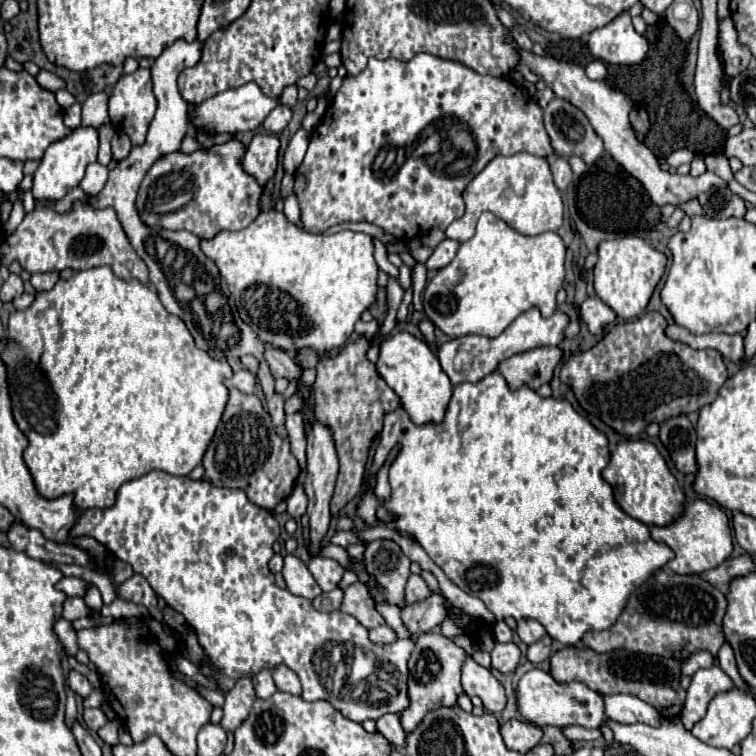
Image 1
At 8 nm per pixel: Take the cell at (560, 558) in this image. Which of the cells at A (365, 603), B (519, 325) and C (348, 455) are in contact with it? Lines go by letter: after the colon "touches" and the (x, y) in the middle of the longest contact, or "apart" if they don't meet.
A: apart
B: touches (475, 382)
C: touches (384, 414)

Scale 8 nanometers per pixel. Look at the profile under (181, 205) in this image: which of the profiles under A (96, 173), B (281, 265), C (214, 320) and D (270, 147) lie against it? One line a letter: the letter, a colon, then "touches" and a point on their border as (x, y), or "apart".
A: apart
B: touches (231, 229)
C: touches (138, 210)
D: touches (250, 173)

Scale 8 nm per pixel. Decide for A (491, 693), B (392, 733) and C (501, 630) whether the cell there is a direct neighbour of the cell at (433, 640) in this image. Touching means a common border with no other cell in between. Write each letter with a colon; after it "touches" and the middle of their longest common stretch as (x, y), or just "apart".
A: touches (460, 675)
B: touches (401, 725)
C: apart

